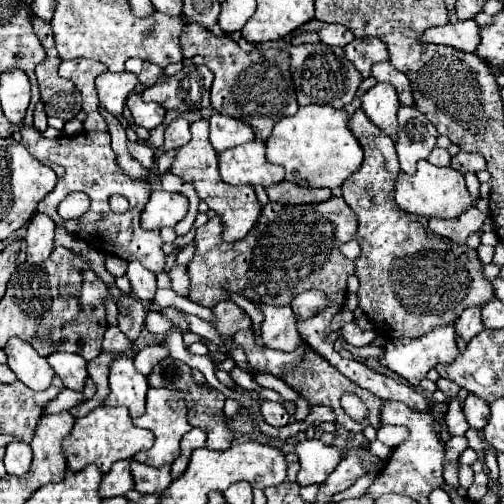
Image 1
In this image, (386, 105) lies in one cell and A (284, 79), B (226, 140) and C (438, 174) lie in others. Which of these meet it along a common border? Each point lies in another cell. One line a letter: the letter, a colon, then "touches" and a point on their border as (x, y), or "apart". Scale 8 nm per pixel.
A: apart
B: apart
C: apart

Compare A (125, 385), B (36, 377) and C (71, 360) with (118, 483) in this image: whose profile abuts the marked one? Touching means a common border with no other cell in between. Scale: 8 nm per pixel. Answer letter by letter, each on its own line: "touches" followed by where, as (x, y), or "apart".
A: apart
B: apart
C: apart

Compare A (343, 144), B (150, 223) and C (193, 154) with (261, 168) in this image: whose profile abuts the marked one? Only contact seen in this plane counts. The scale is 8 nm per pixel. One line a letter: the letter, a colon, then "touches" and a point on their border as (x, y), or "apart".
A: touches (272, 162)
B: apart
C: touches (224, 180)

